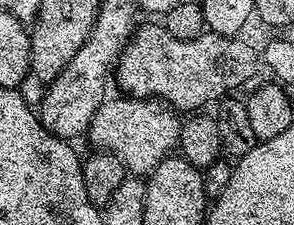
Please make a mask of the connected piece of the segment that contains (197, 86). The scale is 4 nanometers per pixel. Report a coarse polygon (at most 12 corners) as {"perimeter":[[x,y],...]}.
{"perimeter":[[147,23],[119,53],[124,96],[195,113],[261,71],[243,37]]}

